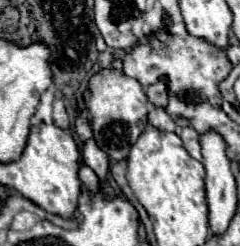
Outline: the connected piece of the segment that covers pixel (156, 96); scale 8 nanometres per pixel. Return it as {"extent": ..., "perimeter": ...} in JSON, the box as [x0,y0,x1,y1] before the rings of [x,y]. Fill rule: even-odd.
{"extent":[146,78,168,106],"perimeter":[[[160,78],[156,84],[152,84],[152,86],[148,86],[148,88],[146,88],[148,100],[150,100],[154,106],[166,106],[166,100],[168,100],[166,90],[168,90],[166,80],[164,80],[164,78]]]}

